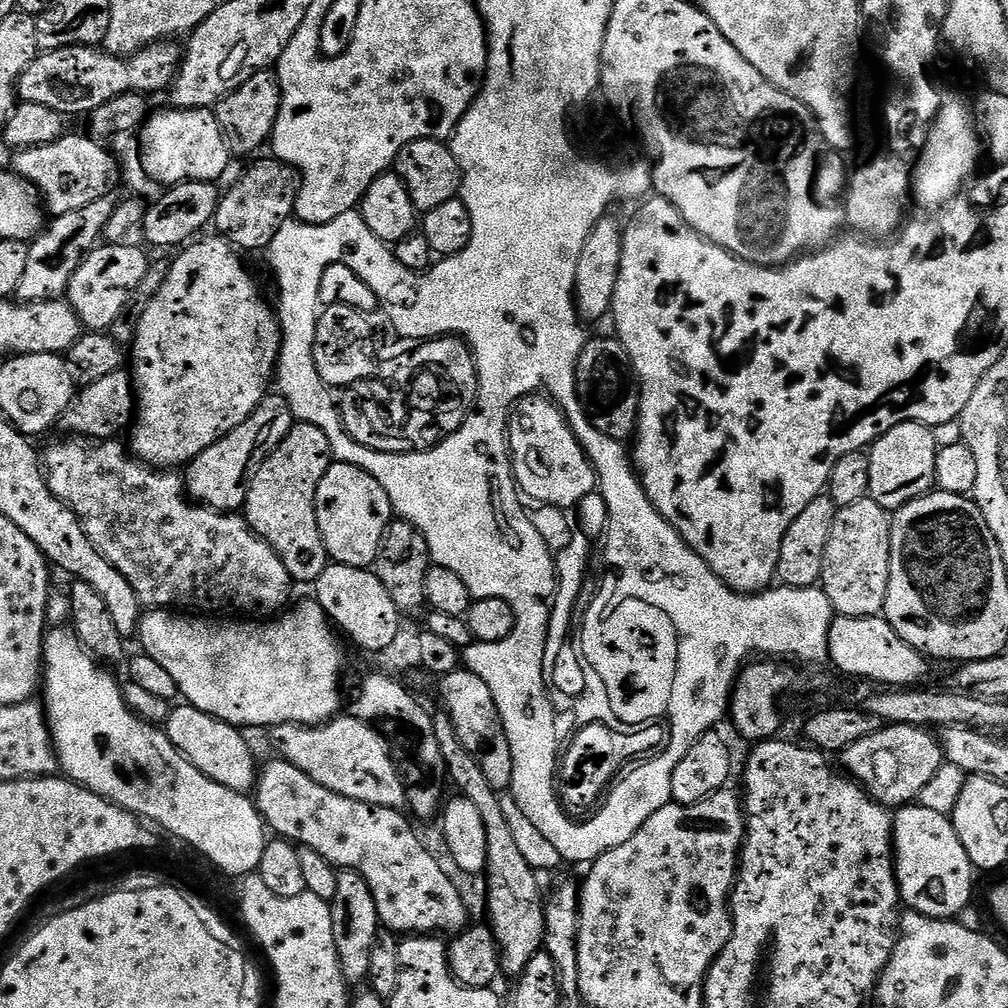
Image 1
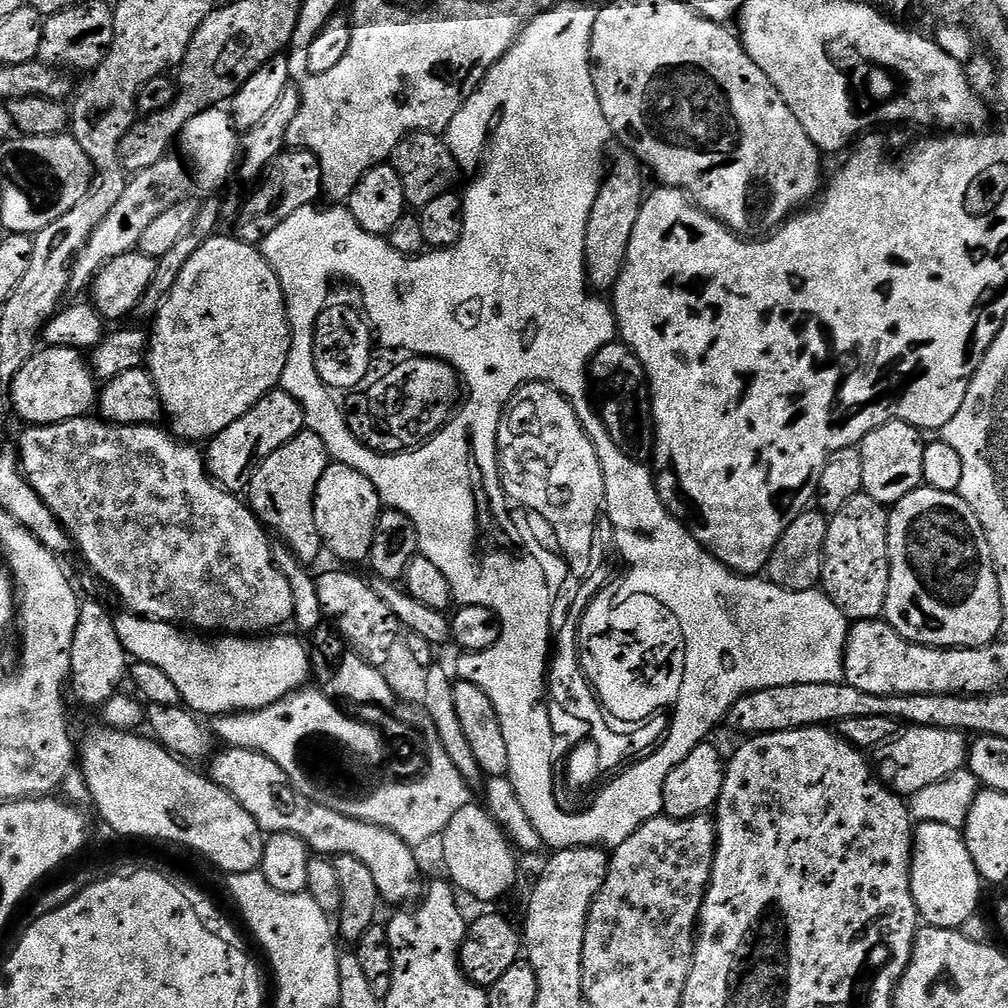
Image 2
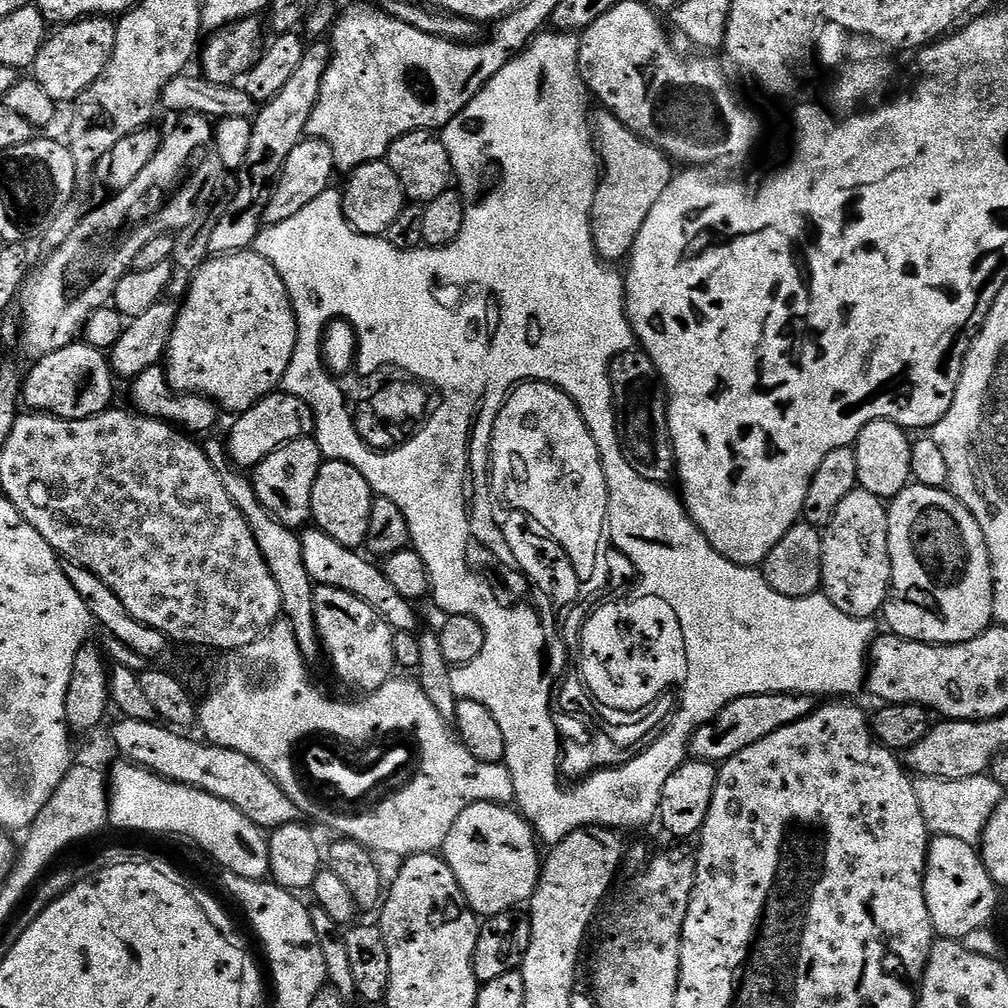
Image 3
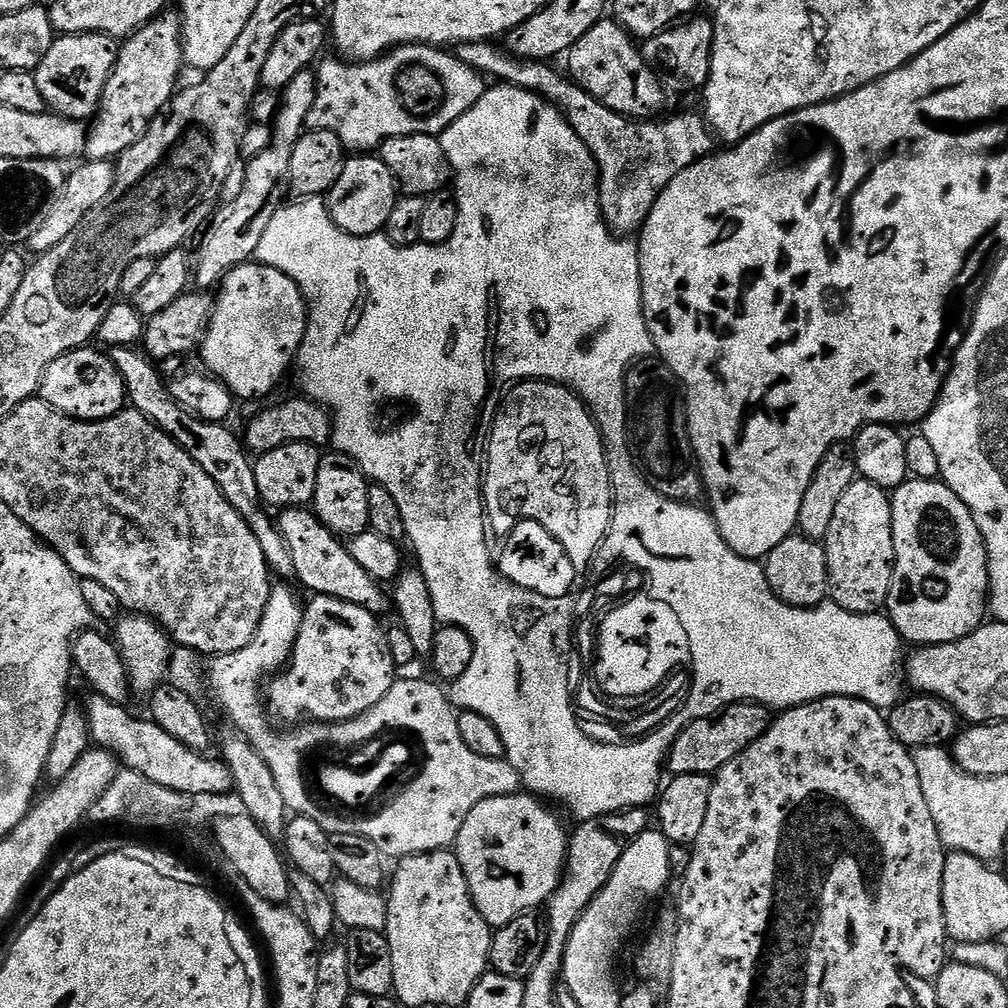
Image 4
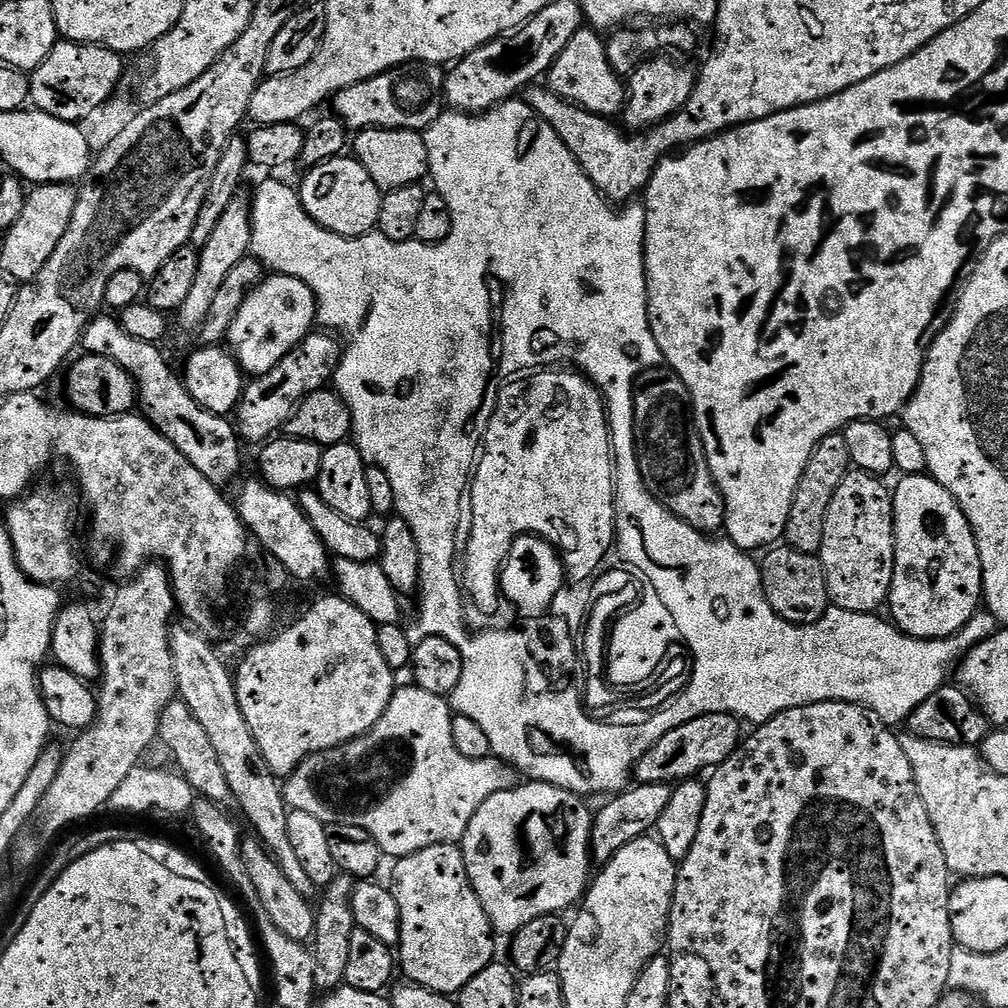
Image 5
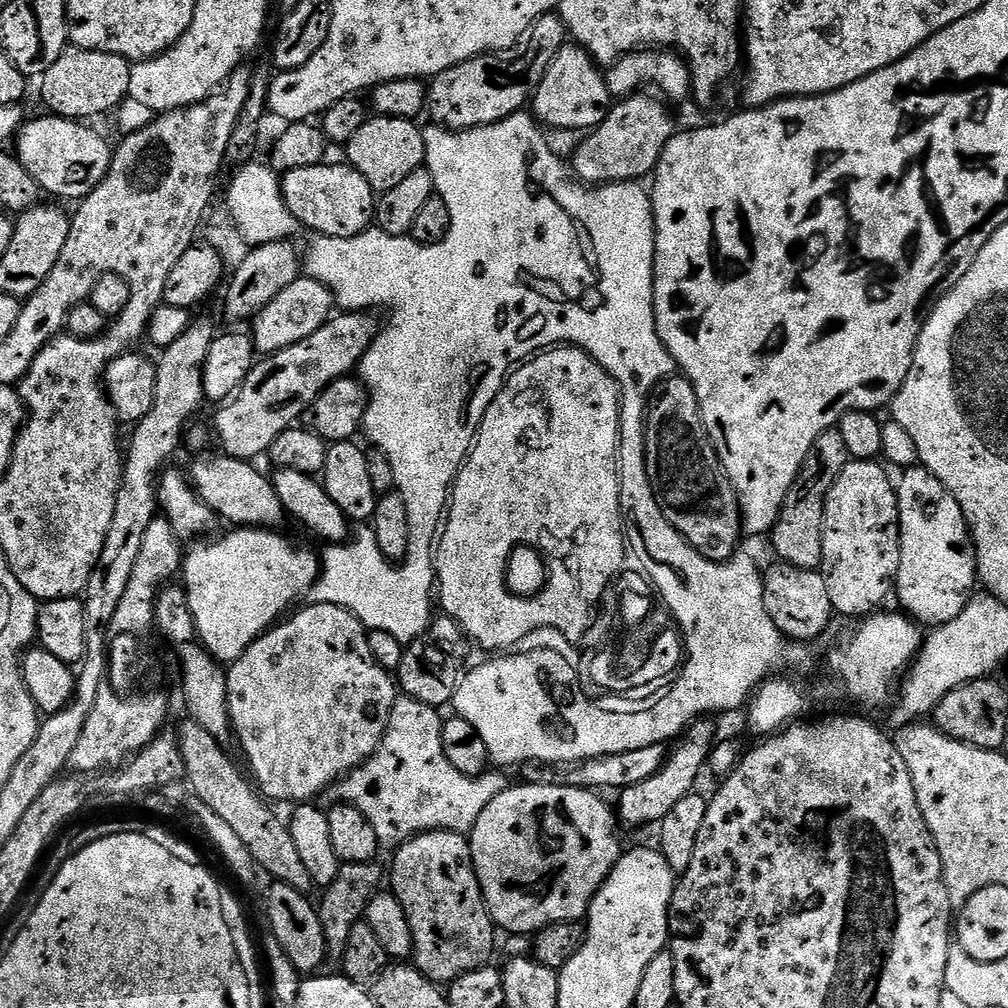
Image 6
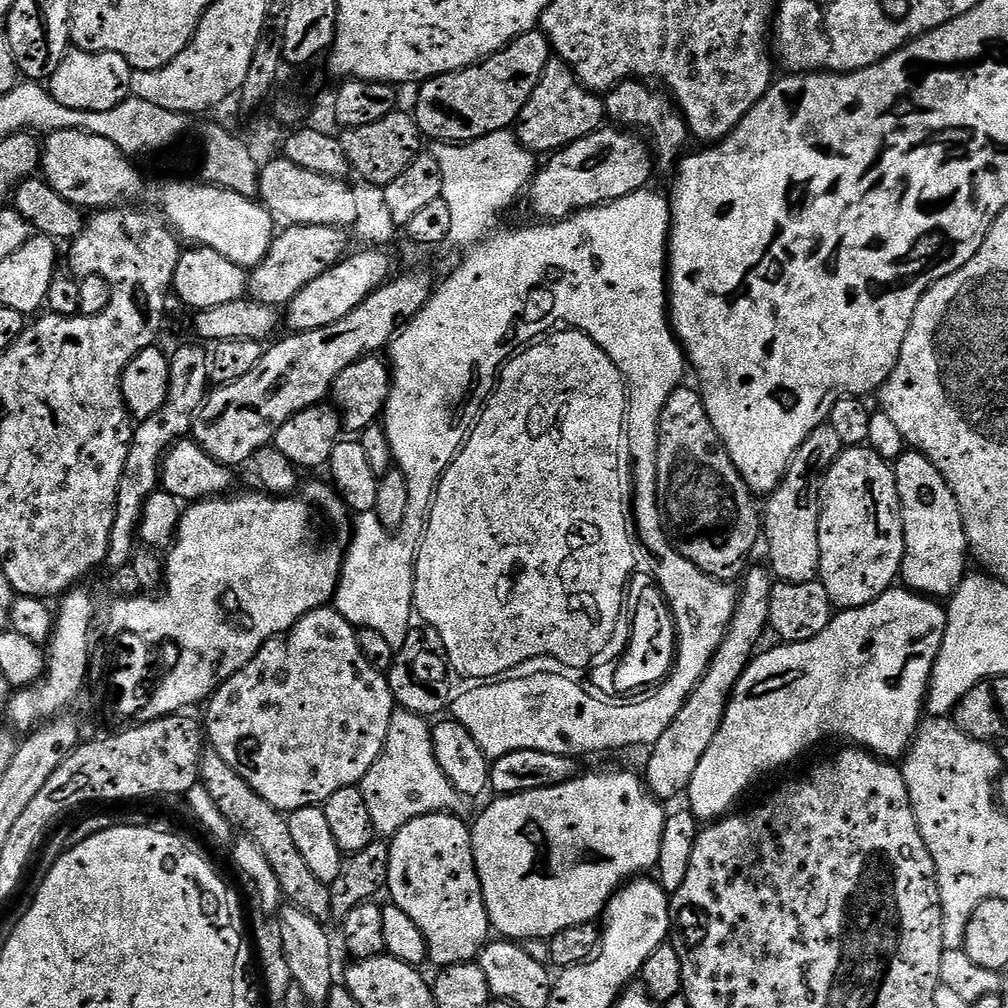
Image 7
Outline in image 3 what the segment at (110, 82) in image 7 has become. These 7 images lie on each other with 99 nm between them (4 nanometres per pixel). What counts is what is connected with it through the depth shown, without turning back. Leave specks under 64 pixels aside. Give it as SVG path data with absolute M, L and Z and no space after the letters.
M89 16L75 20L55 29L41 46L36 60L30 66L31 75L56 100L57 105L64 106L67 100L79 101L91 84L107 70L110 58L114 54L116 26L109 17Z

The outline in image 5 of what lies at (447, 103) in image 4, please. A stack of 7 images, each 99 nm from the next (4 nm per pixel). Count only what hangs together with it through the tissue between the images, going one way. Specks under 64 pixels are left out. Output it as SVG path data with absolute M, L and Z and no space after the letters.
M400 64L388 72L369 80L343 88L334 97L335 115L340 117L345 128L409 128L420 132L429 128L445 111L444 78L446 72L438 64Z

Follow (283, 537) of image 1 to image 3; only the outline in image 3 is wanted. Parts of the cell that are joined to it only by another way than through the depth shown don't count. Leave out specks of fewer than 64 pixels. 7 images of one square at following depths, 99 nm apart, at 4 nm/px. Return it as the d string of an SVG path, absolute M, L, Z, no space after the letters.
M315 439L295 440L270 454L254 470L251 482L256 488L258 498L266 510L287 528L300 530L312 520L312 495L314 478L322 463L320 448Z

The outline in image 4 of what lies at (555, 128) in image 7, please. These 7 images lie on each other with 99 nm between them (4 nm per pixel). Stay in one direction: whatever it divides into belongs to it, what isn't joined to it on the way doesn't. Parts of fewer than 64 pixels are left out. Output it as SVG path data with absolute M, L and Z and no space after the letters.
M605 18L590 26L590 30L586 30L586 34L582 34L582 38L578 38L578 42L566 53L567 60L567 75L598 98L598 102L606 104L610 110L621 112L623 116L644 118L659 113L656 111L664 104L661 77L645 64L637 41L615 19Z

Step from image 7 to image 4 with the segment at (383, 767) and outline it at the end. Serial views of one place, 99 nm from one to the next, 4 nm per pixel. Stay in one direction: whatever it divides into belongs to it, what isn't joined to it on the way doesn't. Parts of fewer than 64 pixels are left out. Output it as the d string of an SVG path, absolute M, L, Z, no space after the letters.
M284 582L277 583L273 587L270 598L266 602L266 610L262 614L262 622L259 623L258 630L255 631L255 636L250 640L249 645L231 654L211 657L207 664L208 682L217 704L235 727L233 729L239 735L246 737L258 754L262 755L262 760L270 767L270 772L274 775L274 782L281 791L282 800L293 815L310 818L311 821L318 823L318 826L322 827L327 834L332 831L332 820L342 822L342 824L352 824L352 826L364 824L368 816L368 804L383 802L388 796L388 773L392 774L392 760L388 756L388 748L392 748L392 743L388 744L388 740L380 742L380 738L372 738L372 734L380 730L382 726L388 726L390 722L392 726L408 726L419 747L421 744L425 760L420 774L417 773L409 783L409 792L406 792L406 796L400 798L380 818L364 824L364 833L361 836L370 838L370 842L373 842L387 859L401 860L407 856L441 851L451 847L458 833L461 832L467 814L470 814L470 810L478 802L490 797L513 796L519 791L520 776L514 770L513 764L503 757L490 759L474 754L466 746L466 742L462 741L462 734L459 733L458 727L458 714L449 695L445 691L443 693L434 683L426 680L406 678L393 681L390 690L386 692L381 702L353 719L332 724L308 722L305 723L306 726L294 732L284 730L284 733L278 734L266 717L261 702L262 685L264 679L279 673L291 660L293 647L301 632L304 608L296 601L295 594L288 587L289 585Z

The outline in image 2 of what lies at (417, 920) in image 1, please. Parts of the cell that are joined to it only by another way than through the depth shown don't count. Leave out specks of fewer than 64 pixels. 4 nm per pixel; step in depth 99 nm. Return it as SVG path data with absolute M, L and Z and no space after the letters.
M225 747L222 751L217 751L211 757L207 765L209 768L206 769L207 775L222 790L226 790L226 794L230 794L230 798L234 798L234 802L238 802L238 806L242 806L242 810L254 818L254 822L258 822L261 832L294 834L306 842L308 849L324 858L358 858L358 862L363 862L374 877L381 901L400 904L403 900L416 902L421 899L422 884L420 888L420 864L415 856L417 853L398 834L369 821L347 817L346 814L306 798L289 784L286 773L266 754L231 747Z

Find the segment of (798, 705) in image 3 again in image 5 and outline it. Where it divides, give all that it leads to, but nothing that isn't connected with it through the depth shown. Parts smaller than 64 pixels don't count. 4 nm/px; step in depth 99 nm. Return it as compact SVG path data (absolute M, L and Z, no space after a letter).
M731 712L706 714L690 722L682 722L682 726L674 726L670 734L662 734L662 738L658 738L658 742L654 742L654 746L650 746L646 754L642 754L634 769L635 783L672 786L681 780L699 777L701 775L699 772L707 773L709 770L715 770L740 747L742 743L740 727L741 721Z

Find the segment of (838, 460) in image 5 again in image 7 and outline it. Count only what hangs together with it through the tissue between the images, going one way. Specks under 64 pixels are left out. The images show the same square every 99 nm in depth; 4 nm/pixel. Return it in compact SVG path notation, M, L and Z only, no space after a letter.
M823 424L798 446L794 458L773 492L767 493L762 504L762 540L768 543L767 567L780 582L810 582L820 575L818 522L820 521L820 484L845 449L834 426Z

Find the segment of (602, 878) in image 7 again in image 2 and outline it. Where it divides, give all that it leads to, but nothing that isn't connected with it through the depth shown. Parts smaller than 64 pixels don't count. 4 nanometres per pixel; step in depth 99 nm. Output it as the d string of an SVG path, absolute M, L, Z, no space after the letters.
M471 802L463 806L462 810L450 819L450 824L442 833L444 868L448 871L446 873L447 879L461 893L466 892L476 900L500 900L516 884L516 857L518 856L508 834L500 828L496 818L492 816L488 808L484 806L479 808L476 804L476 802Z

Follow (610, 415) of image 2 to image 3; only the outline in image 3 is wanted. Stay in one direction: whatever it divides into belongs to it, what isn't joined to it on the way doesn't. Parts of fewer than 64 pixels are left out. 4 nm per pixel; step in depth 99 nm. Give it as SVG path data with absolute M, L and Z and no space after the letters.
M633 350L618 354L614 358L614 362L608 368L608 377L612 383L612 400L616 404L616 430L620 434L620 448L624 456L638 470L638 474L642 474L642 478L667 485L668 479L676 476L676 455L668 425L668 397L664 381L660 378L660 371L644 351Z

